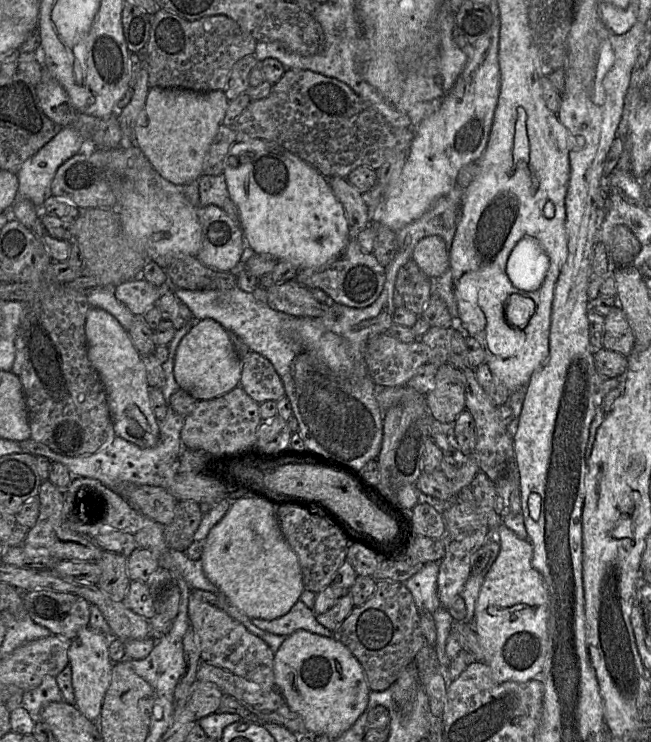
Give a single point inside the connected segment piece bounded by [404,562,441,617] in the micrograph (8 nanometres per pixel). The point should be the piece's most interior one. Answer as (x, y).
(423, 585)

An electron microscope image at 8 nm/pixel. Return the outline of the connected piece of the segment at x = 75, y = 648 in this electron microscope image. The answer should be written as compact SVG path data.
M89 626L79 631L72 639L69 651L69 665L72 669L72 686L75 706L79 712L92 722L97 722L101 713L103 700L111 682L114 663L109 657L109 637L91 629Z

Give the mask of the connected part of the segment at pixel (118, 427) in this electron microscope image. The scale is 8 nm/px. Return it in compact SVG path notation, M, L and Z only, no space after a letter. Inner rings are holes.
M91 307L86 316L85 334L88 358L103 385L115 435L141 448L155 446L160 438L159 422L151 407L150 387L147 382L143 358L133 345L129 332L107 311Z

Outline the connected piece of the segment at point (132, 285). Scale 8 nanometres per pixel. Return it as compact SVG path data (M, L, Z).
M141 277L115 287L115 297L134 315L144 315L150 307L158 303L162 292L163 288L158 288Z

